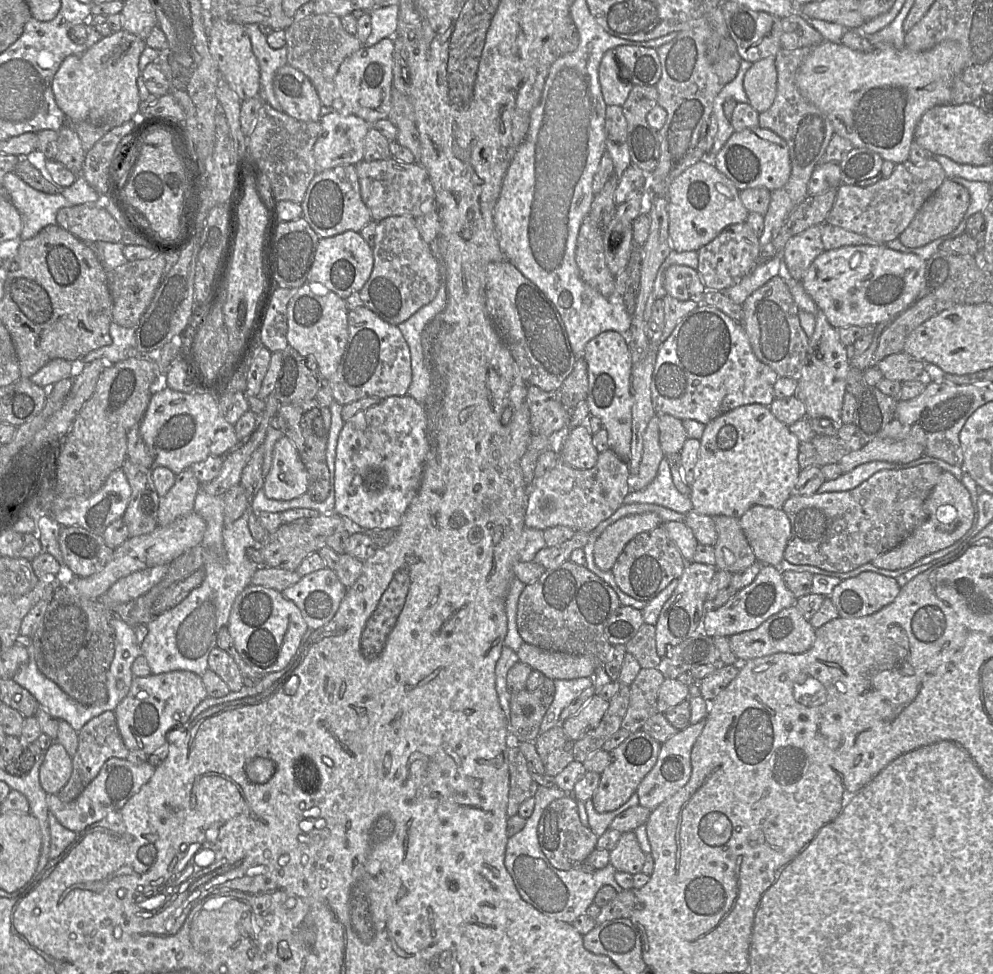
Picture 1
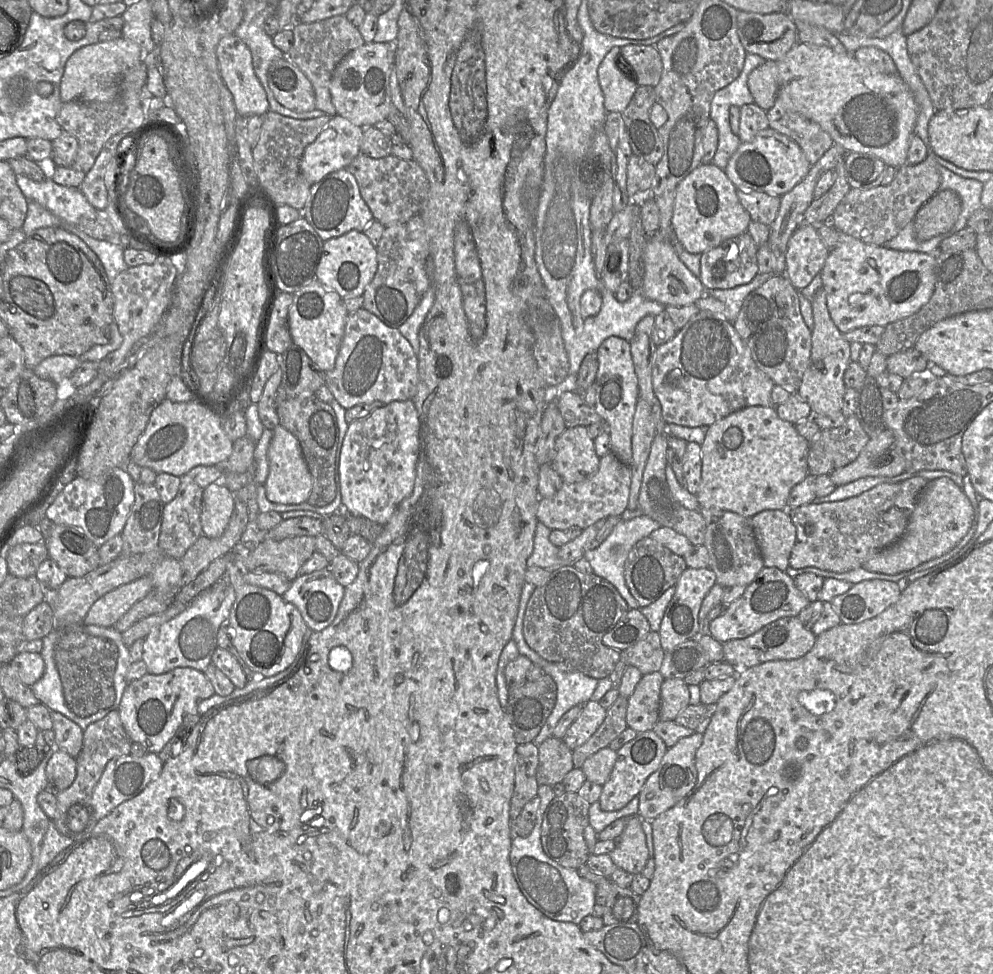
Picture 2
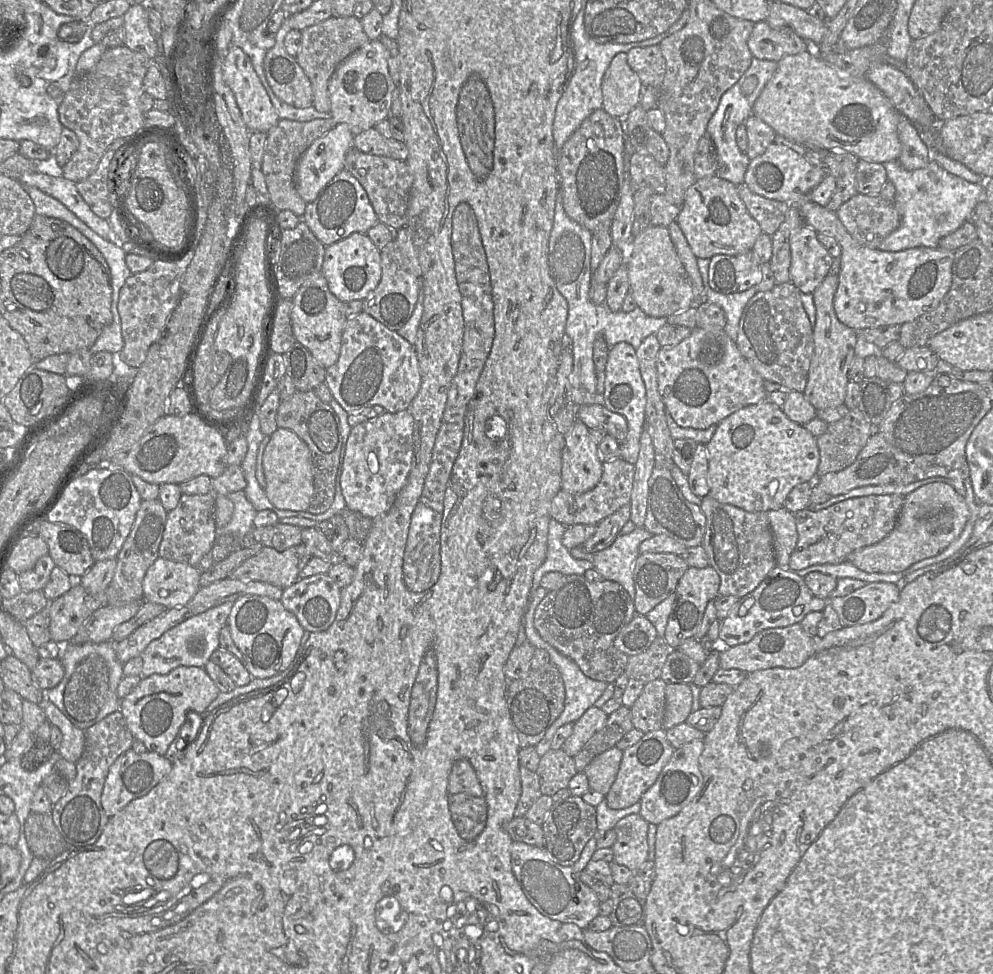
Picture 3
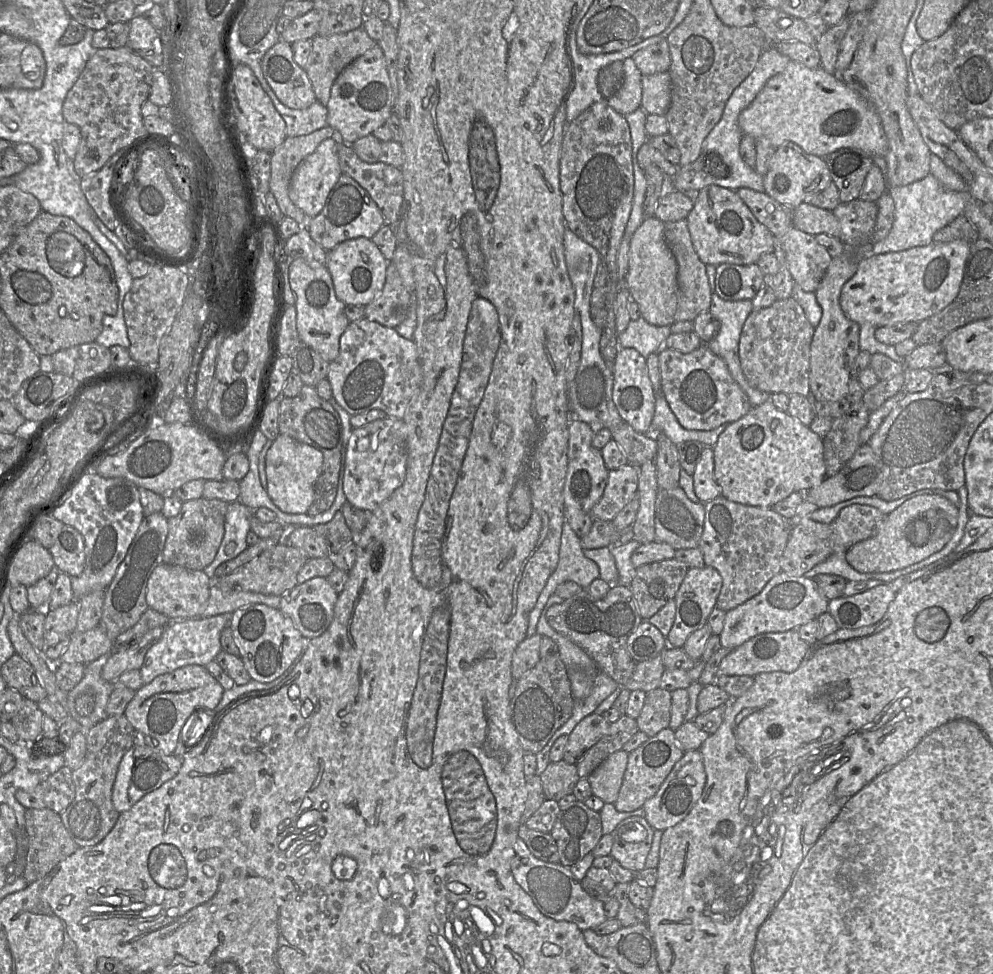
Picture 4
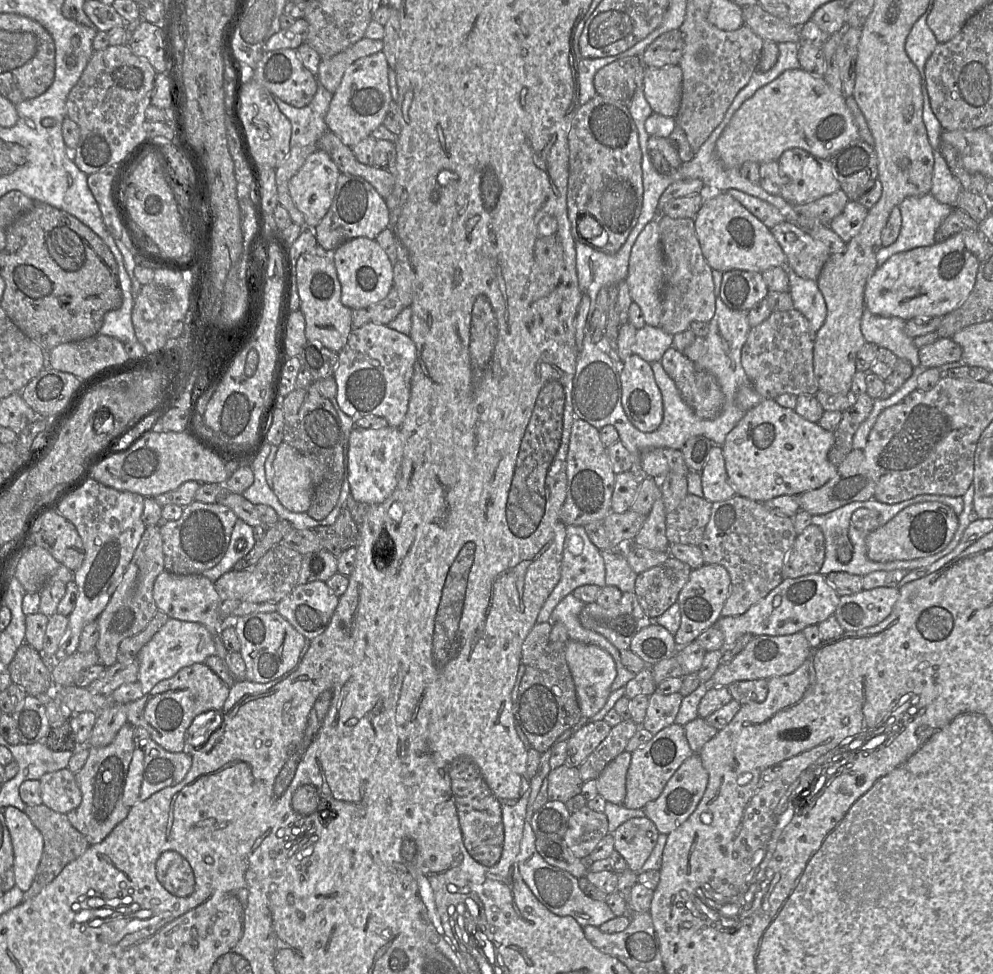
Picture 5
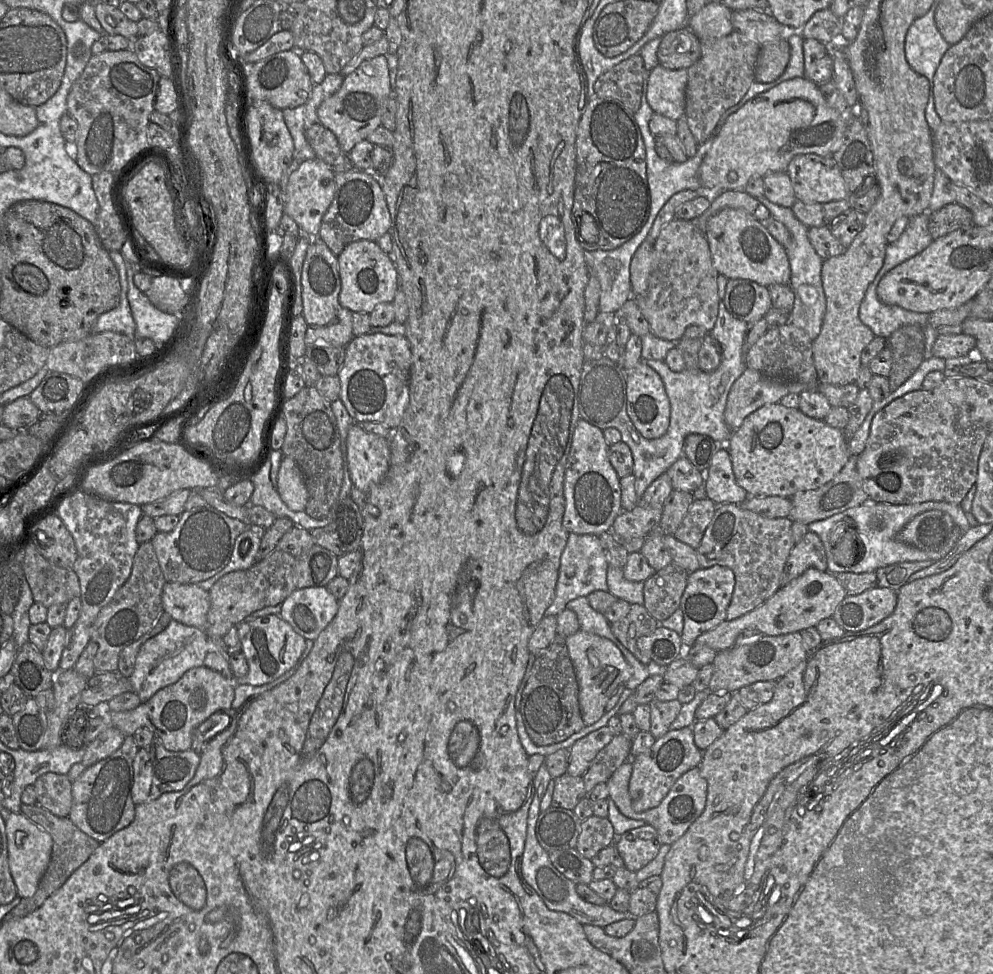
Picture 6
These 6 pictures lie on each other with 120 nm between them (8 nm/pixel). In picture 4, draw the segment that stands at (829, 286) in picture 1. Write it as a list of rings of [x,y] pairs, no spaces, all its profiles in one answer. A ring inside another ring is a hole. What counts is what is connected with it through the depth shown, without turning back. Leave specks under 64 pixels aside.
[[[803,202],[793,209],[793,226],[816,236],[827,234],[841,240],[841,227],[832,211]],[[954,240],[933,241],[927,246],[865,257],[841,290],[841,309],[859,325],[883,327],[921,322],[940,312],[956,298],[969,253],[968,242]]]

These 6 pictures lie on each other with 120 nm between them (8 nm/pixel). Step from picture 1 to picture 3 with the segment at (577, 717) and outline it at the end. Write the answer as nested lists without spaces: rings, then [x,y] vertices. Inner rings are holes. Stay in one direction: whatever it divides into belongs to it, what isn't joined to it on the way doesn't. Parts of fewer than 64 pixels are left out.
[[[596,706],[588,708],[583,715],[573,723],[571,735],[564,741],[564,752],[575,757],[586,743],[605,725],[608,715]]]

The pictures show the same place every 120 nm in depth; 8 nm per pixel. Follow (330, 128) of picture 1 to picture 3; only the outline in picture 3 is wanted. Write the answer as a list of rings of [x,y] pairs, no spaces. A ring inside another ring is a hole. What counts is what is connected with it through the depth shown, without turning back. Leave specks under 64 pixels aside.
[[[338,123],[317,138],[301,155],[295,169],[295,186],[306,203],[313,202],[325,186],[343,169],[347,152],[353,147],[354,134],[345,123]]]

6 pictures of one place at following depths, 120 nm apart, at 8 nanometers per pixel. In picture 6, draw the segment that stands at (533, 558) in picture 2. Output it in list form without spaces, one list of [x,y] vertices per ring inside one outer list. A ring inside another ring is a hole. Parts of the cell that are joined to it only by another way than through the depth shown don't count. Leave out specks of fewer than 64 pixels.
[[[569,533],[565,549],[561,555],[555,597],[546,609],[545,616],[557,616],[566,609],[567,604],[578,598],[586,597],[594,591],[608,591],[605,557],[598,536],[592,534]]]

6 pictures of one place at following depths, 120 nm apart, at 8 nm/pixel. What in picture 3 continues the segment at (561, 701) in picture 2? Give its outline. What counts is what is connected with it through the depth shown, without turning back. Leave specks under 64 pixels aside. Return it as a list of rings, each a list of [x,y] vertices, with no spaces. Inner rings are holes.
[[[539,586],[533,593],[532,599],[528,605],[528,608],[525,613],[525,631],[527,636],[527,641],[531,643],[534,647],[546,650],[550,655],[550,661],[554,663],[563,679],[564,687],[565,687],[565,703],[564,709],[560,716],[553,722],[553,724],[549,727],[544,737],[540,740],[540,742],[535,746],[535,750],[538,755],[543,756],[548,750],[551,749],[551,740],[555,732],[564,724],[574,723],[577,721],[583,713],[590,707],[594,706],[596,700],[603,694],[604,690],[607,687],[606,682],[597,681],[587,677],[579,668],[579,666],[570,658],[564,656],[559,653],[555,648],[553,648],[550,644],[545,642],[537,632],[534,627],[534,613],[535,609],[541,600],[545,597],[548,590]]]

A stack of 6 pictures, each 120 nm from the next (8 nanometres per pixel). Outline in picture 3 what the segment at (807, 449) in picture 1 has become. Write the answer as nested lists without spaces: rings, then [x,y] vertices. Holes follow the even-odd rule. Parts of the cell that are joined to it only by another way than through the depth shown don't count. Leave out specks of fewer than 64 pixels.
[[[858,408],[828,424],[826,431],[817,437],[819,465],[816,477],[839,472],[853,464],[873,432],[873,426]]]

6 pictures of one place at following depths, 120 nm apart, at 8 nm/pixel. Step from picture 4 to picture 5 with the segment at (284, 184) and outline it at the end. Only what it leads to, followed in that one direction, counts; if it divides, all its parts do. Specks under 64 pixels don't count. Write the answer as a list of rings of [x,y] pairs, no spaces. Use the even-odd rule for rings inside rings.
[[[317,144],[302,147],[290,147],[289,154],[284,162],[276,168],[276,185],[279,204],[289,213],[292,222],[301,227],[305,226],[303,214],[295,206],[289,192],[289,181],[303,166],[307,157],[318,149]]]

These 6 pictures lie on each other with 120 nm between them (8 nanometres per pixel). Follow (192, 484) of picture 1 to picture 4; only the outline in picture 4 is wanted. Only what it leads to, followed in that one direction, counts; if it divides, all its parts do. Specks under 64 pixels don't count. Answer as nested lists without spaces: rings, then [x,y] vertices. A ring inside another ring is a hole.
[[[199,498],[183,502],[179,514],[168,518],[163,562],[192,570],[204,570],[214,560],[225,532],[228,504],[219,499]]]

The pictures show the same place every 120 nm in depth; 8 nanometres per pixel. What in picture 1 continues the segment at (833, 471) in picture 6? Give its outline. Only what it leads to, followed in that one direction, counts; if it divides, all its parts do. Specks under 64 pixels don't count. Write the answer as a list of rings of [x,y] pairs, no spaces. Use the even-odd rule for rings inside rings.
[[[747,404],[728,411],[706,424],[700,441],[695,477],[690,485],[693,510],[708,515],[724,515],[739,519],[753,506],[782,509],[792,495],[801,469],[798,463],[800,441],[790,432],[789,426],[779,421],[769,406]]]

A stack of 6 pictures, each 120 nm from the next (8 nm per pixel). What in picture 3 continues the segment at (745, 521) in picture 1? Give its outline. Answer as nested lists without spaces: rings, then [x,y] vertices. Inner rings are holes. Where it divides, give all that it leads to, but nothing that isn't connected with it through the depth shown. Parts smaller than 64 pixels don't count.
[[[782,507],[768,511],[776,566],[788,568],[790,556],[798,541],[798,532],[794,514]]]

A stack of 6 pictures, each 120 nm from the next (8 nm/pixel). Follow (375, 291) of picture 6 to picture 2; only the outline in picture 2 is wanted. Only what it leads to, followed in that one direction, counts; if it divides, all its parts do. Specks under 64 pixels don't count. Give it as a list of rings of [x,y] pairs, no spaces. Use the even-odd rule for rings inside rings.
[[[351,230],[339,237],[324,241],[321,257],[316,270],[316,279],[328,290],[334,290],[342,299],[363,295],[365,288],[373,280],[378,267],[376,247],[363,231]]]

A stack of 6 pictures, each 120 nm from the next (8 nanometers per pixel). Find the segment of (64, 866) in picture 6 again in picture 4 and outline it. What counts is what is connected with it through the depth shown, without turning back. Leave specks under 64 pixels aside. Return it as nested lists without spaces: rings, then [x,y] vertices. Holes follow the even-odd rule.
[[[47,807],[26,809],[24,834],[26,836],[26,865],[23,877],[28,884],[43,878],[80,848],[69,835],[60,815]]]

